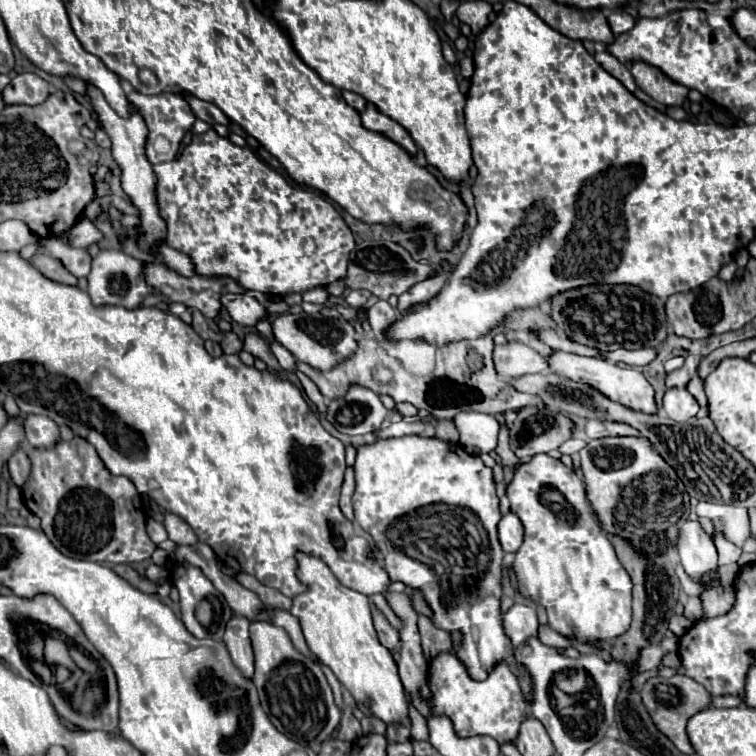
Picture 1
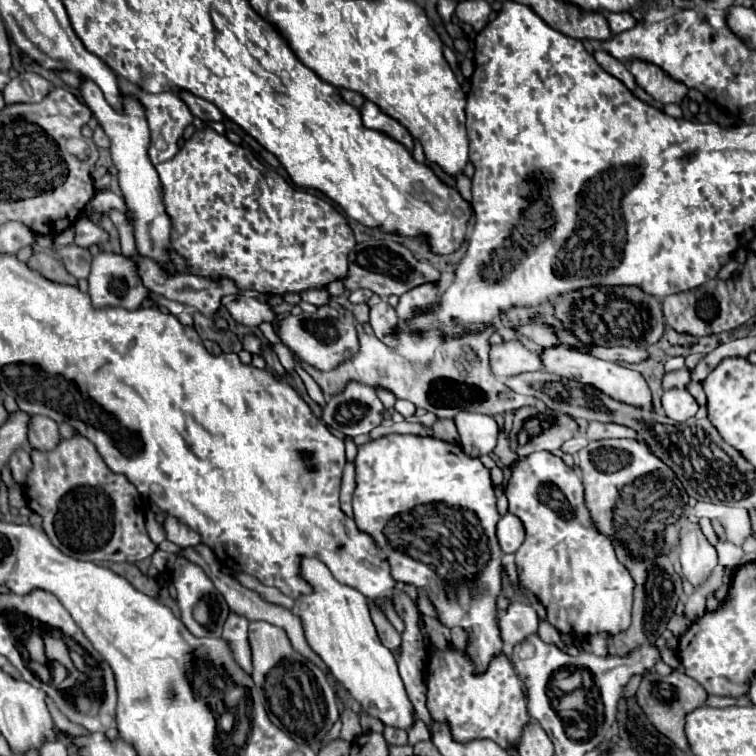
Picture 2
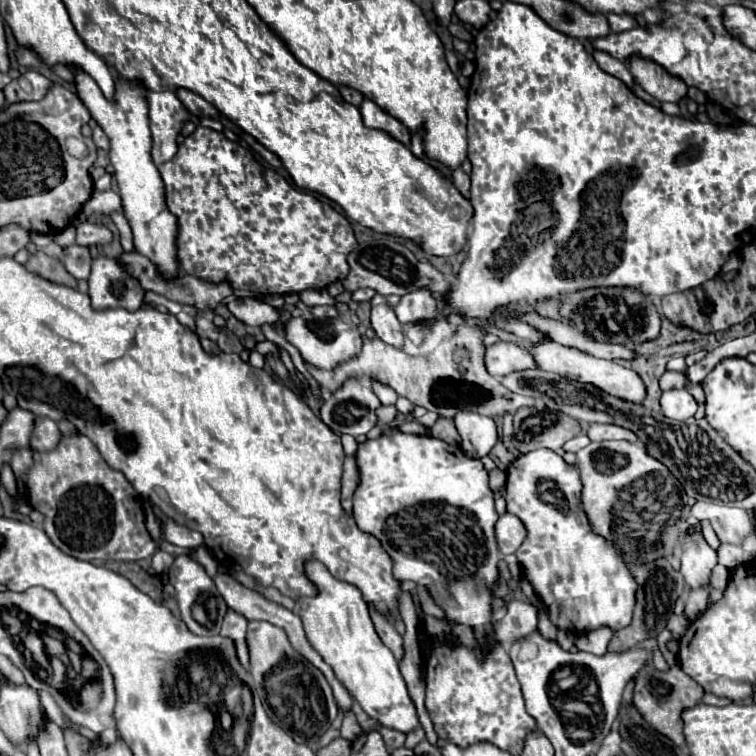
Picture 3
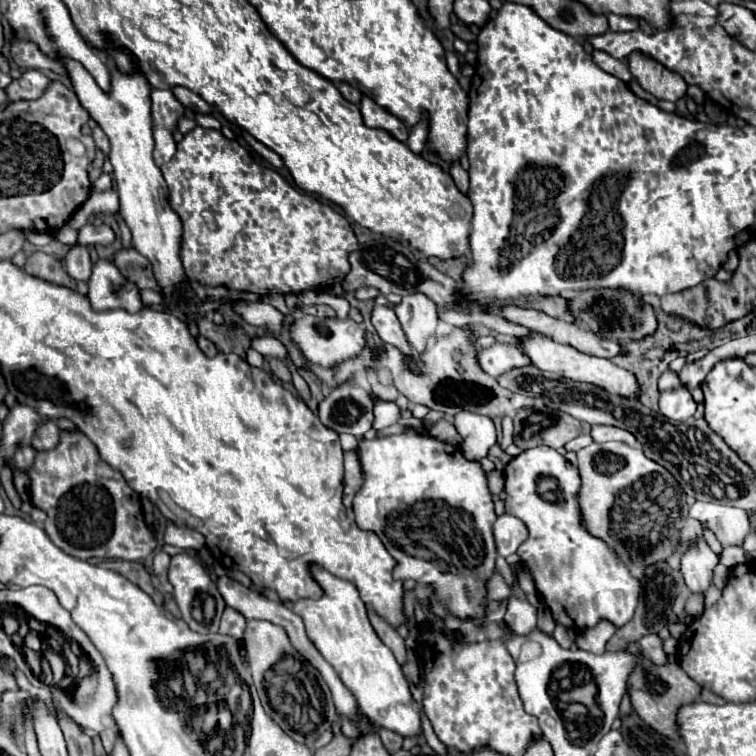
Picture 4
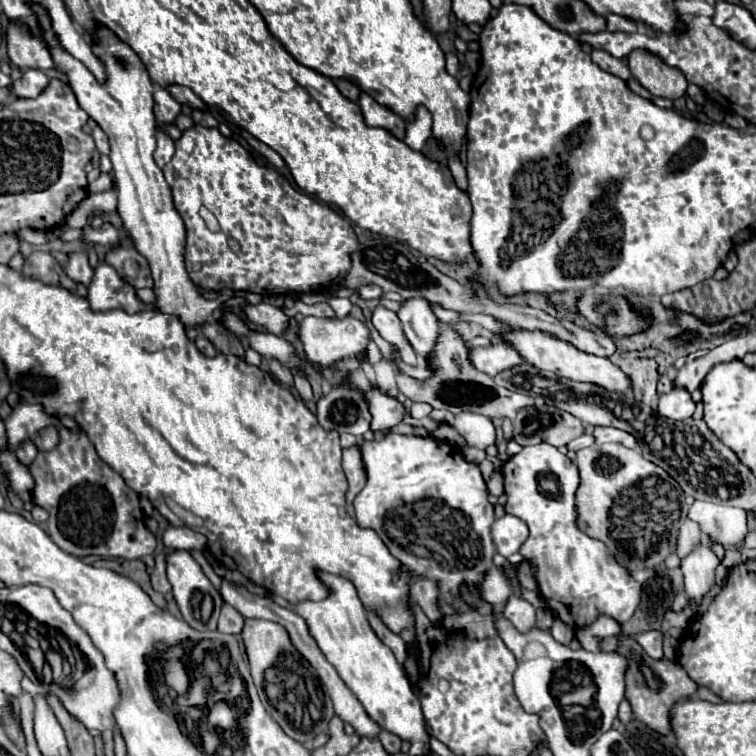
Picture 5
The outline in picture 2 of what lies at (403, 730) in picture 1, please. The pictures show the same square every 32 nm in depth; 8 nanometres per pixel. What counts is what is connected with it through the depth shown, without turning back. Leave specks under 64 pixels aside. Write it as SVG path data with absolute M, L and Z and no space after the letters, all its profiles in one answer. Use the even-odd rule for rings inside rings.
M386 728L382 732L382 736L388 742L388 746L402 746L408 740L408 732L406 730L400 730L400 728Z

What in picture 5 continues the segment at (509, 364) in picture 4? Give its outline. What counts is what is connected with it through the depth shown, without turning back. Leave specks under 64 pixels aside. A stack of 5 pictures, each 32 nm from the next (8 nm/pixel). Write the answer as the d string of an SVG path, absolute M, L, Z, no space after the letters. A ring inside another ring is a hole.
M492 342L486 348L470 350L470 364L474 364L474 368L478 368L480 372L486 372L490 376L496 376L498 372L508 370L522 362L524 362L522 356L514 348L510 348L502 342Z

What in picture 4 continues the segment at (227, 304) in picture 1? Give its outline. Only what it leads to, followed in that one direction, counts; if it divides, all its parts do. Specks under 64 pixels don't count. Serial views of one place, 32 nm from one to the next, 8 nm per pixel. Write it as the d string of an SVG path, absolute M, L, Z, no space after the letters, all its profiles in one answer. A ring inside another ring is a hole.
M236 302L234 310L254 326L266 326L272 334L280 334L284 324L284 314L266 302Z

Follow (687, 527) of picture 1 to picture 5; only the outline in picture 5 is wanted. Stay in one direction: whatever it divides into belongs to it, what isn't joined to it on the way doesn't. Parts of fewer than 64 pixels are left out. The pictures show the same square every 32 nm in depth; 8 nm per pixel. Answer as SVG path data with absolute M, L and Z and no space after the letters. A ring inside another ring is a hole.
M702 544L682 560L684 588L692 604L700 604L714 586L714 572L718 564L720 560L708 544Z

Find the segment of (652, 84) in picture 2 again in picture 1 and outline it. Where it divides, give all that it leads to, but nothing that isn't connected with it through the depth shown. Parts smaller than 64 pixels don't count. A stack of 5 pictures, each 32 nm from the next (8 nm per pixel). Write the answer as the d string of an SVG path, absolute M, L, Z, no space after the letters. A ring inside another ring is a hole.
M634 62L630 68L636 84L664 106L682 106L688 96L688 88L670 80L660 68L654 68L646 62Z

